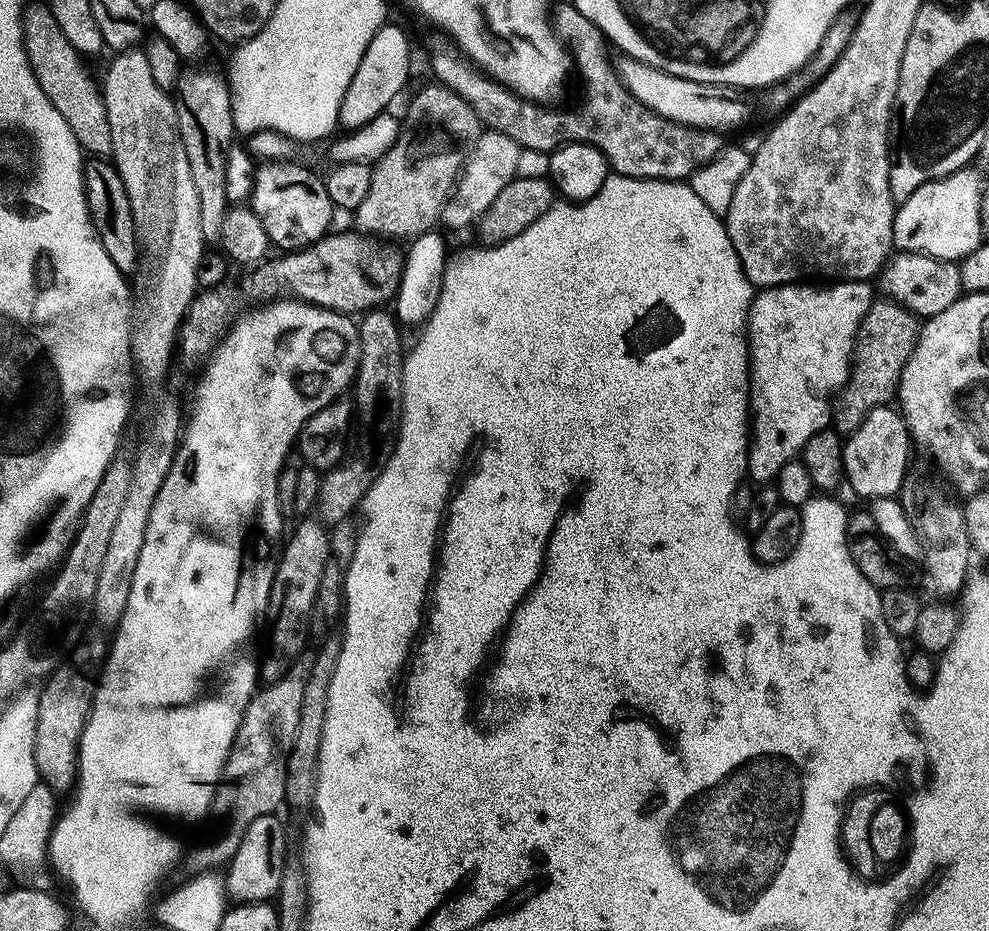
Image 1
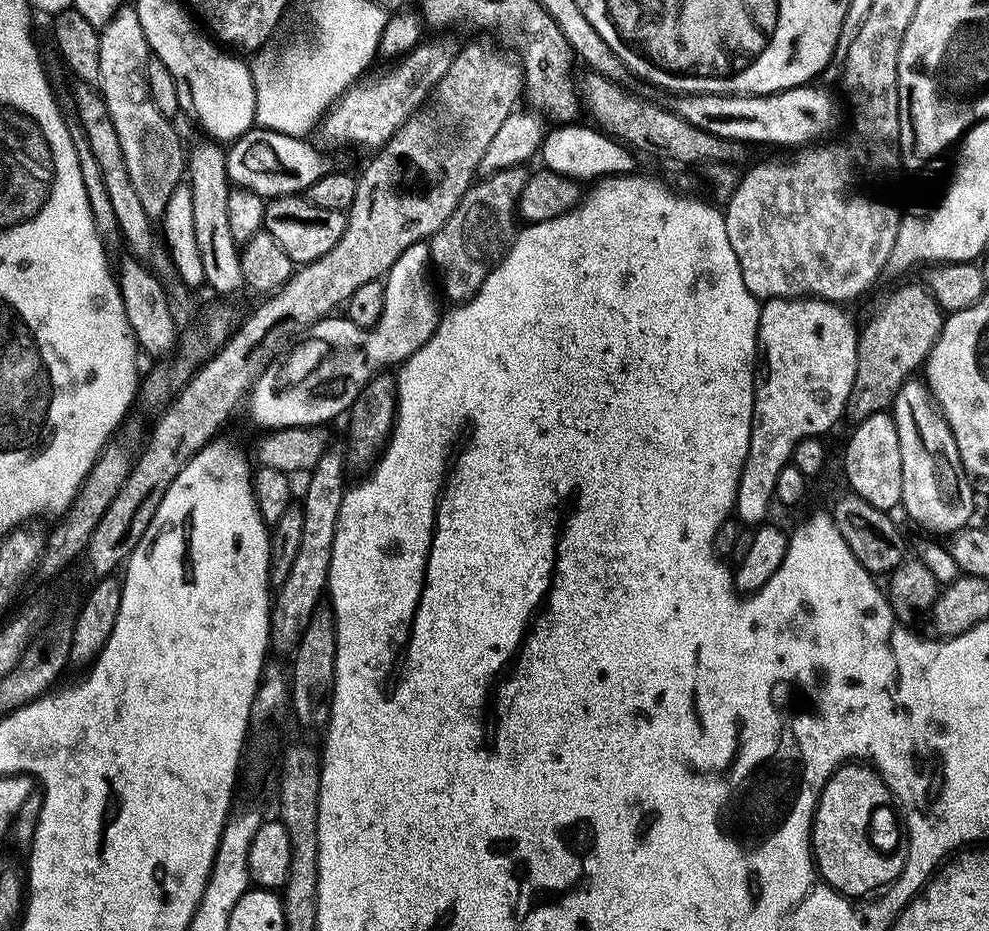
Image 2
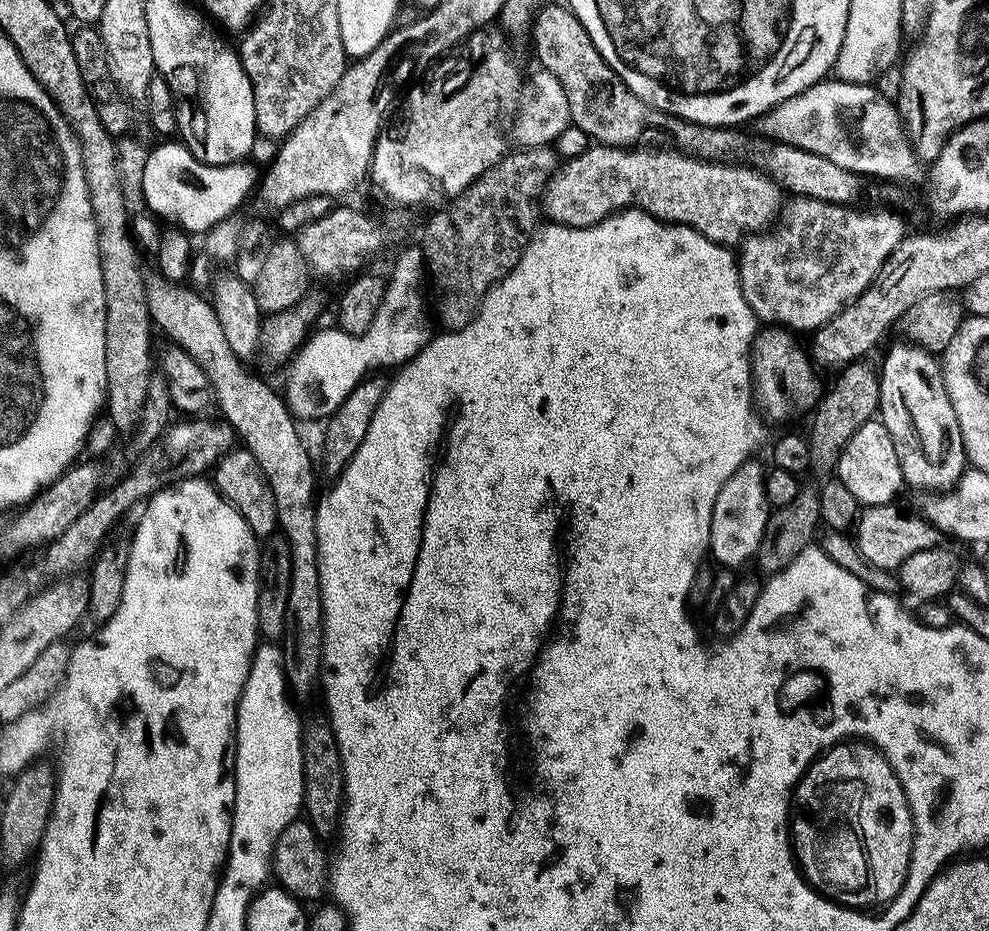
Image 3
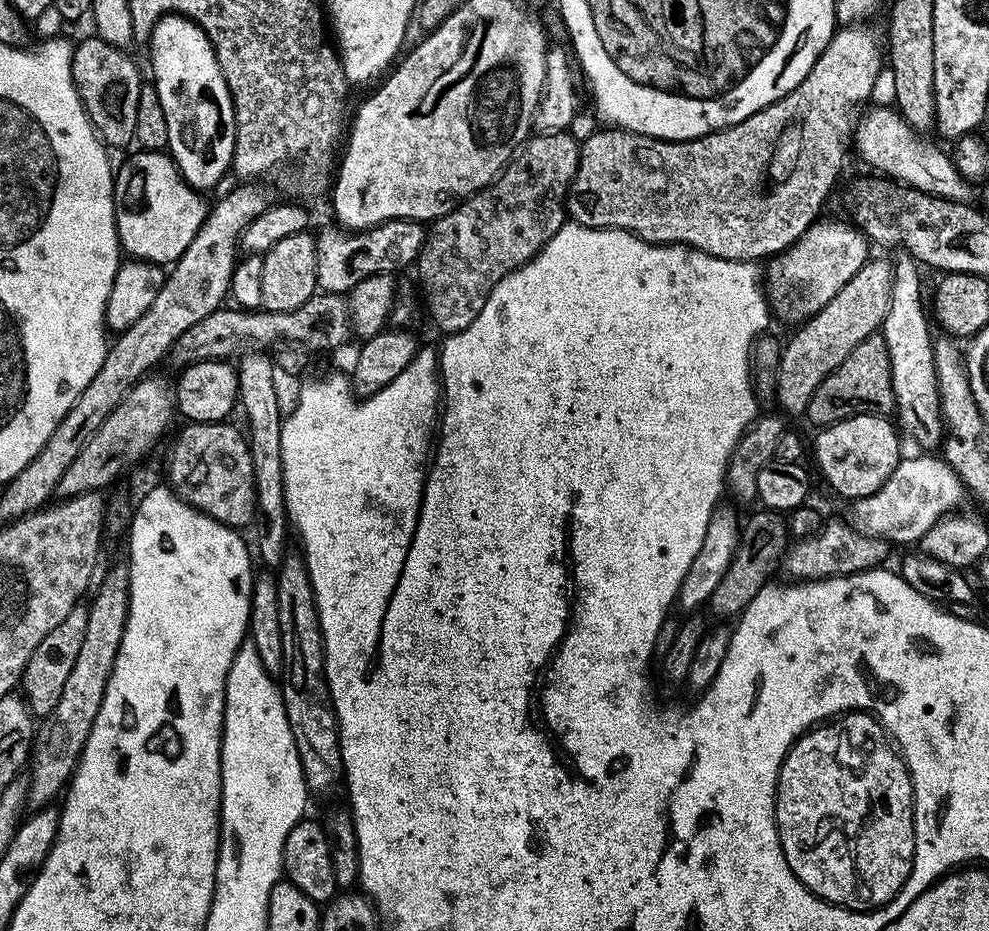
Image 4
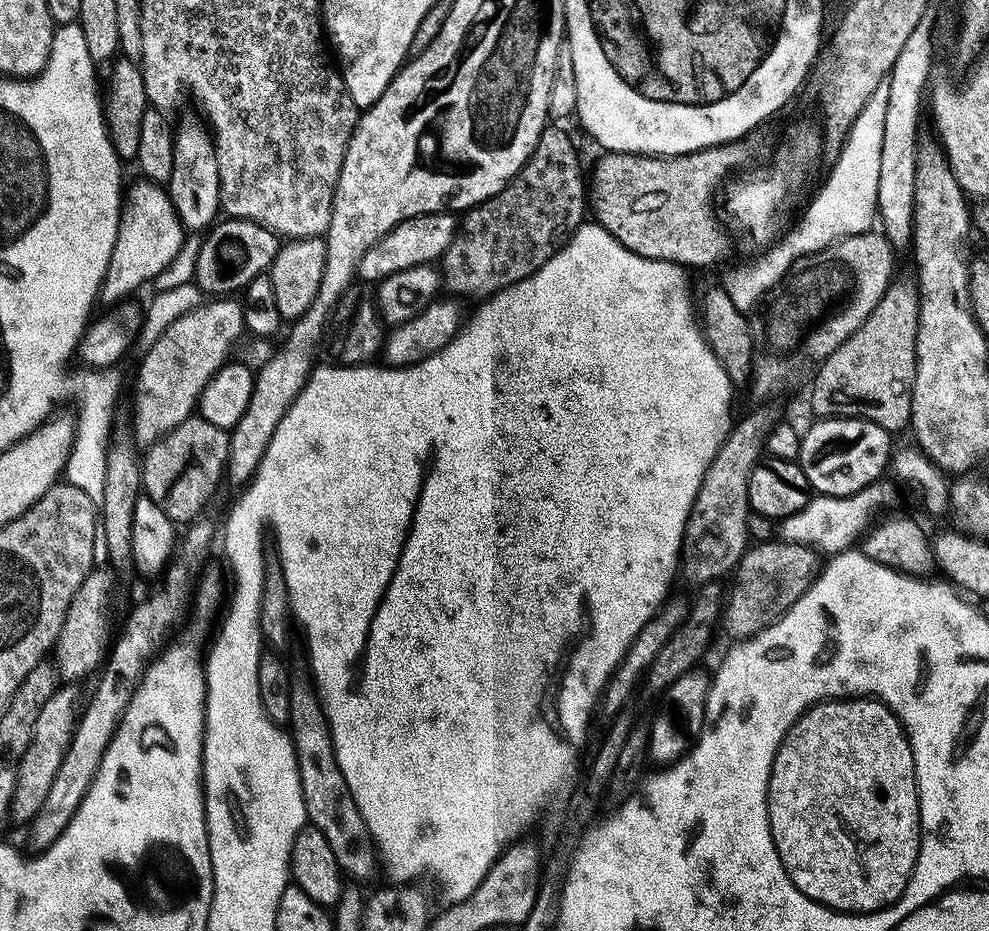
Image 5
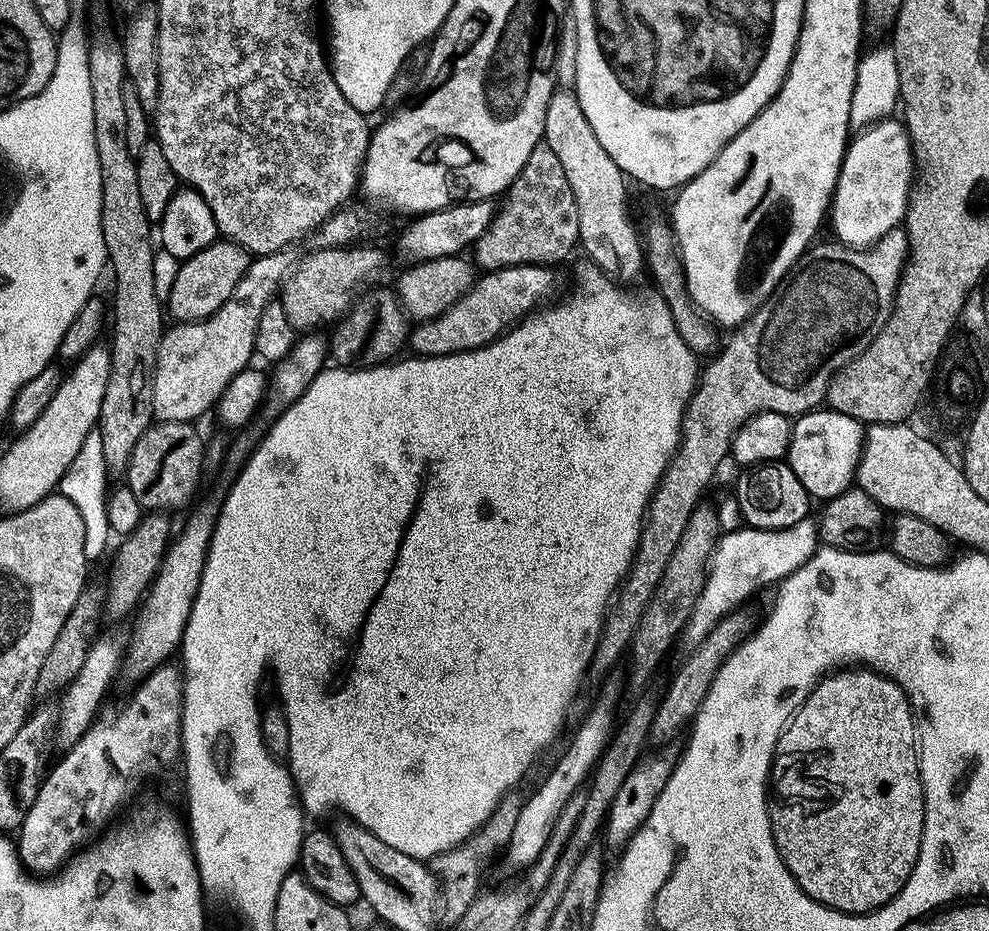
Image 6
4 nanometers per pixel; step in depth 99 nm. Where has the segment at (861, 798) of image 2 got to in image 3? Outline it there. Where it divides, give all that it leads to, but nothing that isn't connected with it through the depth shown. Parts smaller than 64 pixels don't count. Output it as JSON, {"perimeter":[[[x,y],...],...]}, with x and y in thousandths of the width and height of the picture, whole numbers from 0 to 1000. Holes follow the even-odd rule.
{"perimeter":[[[858,793],[842,799],[836,806],[830,807],[829,811],[817,822],[817,825],[813,828],[812,836],[807,839],[803,847],[803,871],[799,876],[799,905],[805,927],[813,944],[830,962],[835,962],[837,966],[845,968],[846,971],[852,971],[855,975],[865,975],[867,977],[881,976],[883,974],[882,970],[874,965],[874,939],[876,939],[874,922],[872,922],[872,915],[868,913],[863,896],[857,889],[853,889],[853,887],[843,887],[845,876],[843,874],[839,876],[841,864],[843,864],[841,857],[837,861],[831,861],[831,855],[829,855],[829,861],[823,859],[823,855],[827,855],[827,842],[831,840],[833,834],[835,836],[841,836],[841,834],[843,836],[849,836],[849,834],[868,834],[868,836],[874,836],[876,842],[880,844],[880,851],[884,851],[886,855],[890,853],[894,859],[904,861],[904,874],[908,874],[910,885],[922,885],[922,874],[916,874],[918,858],[912,849],[912,840],[908,840],[900,818],[883,799],[878,798],[873,793]],[[827,870],[829,870],[829,887],[833,887],[833,898],[827,898]]]}

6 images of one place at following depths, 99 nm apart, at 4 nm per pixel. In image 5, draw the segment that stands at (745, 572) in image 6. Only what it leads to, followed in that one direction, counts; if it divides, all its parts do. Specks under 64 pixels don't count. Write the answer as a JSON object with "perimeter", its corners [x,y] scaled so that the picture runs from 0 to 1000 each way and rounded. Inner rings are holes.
{"perimeter":[[[890,518],[881,520],[868,526],[862,533],[822,532],[817,541],[811,544],[811,548],[794,554],[792,559],[788,560],[788,579],[799,583],[813,584],[829,595],[858,592],[878,570],[884,555],[891,549],[889,546],[893,541],[901,539],[902,524],[898,520],[893,520]]]}

